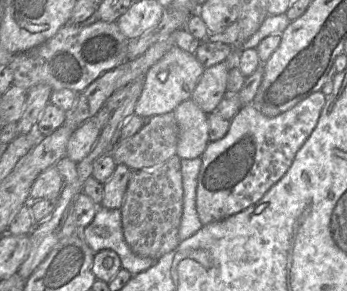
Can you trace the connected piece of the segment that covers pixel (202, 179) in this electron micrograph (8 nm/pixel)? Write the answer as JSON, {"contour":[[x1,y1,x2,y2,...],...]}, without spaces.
{"contour":[[320,90,273,117,262,114,252,104,243,106,230,121,227,134,220,140,209,142,201,156,202,164,197,176,196,210,202,225,222,220,257,202,288,170,296,153,316,127,325,102,326,96]]}

